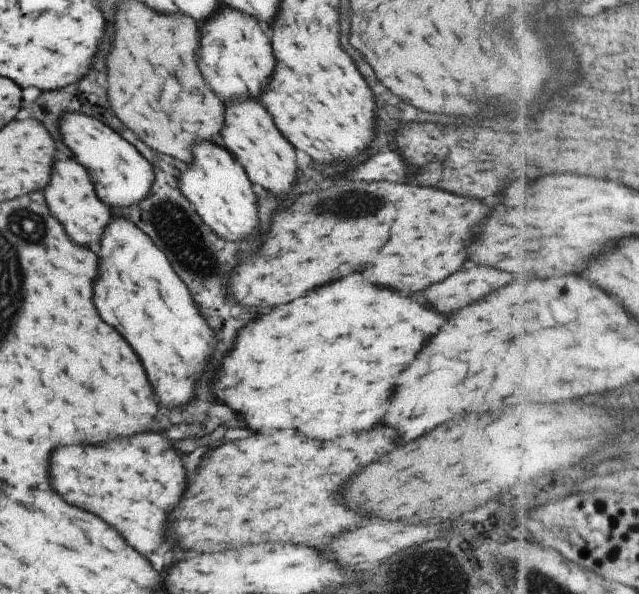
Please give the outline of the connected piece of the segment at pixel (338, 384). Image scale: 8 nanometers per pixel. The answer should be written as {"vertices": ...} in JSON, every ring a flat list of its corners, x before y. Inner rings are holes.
{"vertices":[[350,274,348,278,342,278,342,280,336,280,332,282,330,286,320,286,318,290,312,290,308,296,304,298,298,298,290,304,282,304,282,306,276,306,272,312,256,318,256,322,252,320,248,324,248,328,240,330,240,336,244,336,244,340,238,336,236,338,236,344,232,348,232,352,226,356,220,372,218,372,218,378,216,378,216,396,226,402,230,408,234,408,236,412,240,412,246,420,246,424,256,430,256,432,262,432,262,434,274,434,276,430,300,430,302,434,310,434,310,438,322,438,322,440,332,440,334,436,344,436,344,434,354,434,354,432,364,432,364,430,370,430,378,424,384,422,384,416,386,416,386,410,388,410,388,404,390,404,390,398,394,394,394,386,398,382,398,376,402,370,408,368,408,364,416,358,416,354,420,352,420,348,424,346,424,342,428,338,432,338,440,324,446,322,446,316,436,312,434,308,428,308,424,306,420,300,416,298,408,298,408,296,402,296,400,292,396,290,390,290,390,288,384,288,384,286,376,286,372,284,370,280,366,280,364,276,360,274],[408,302,410,302,410,334,408,334]]}

